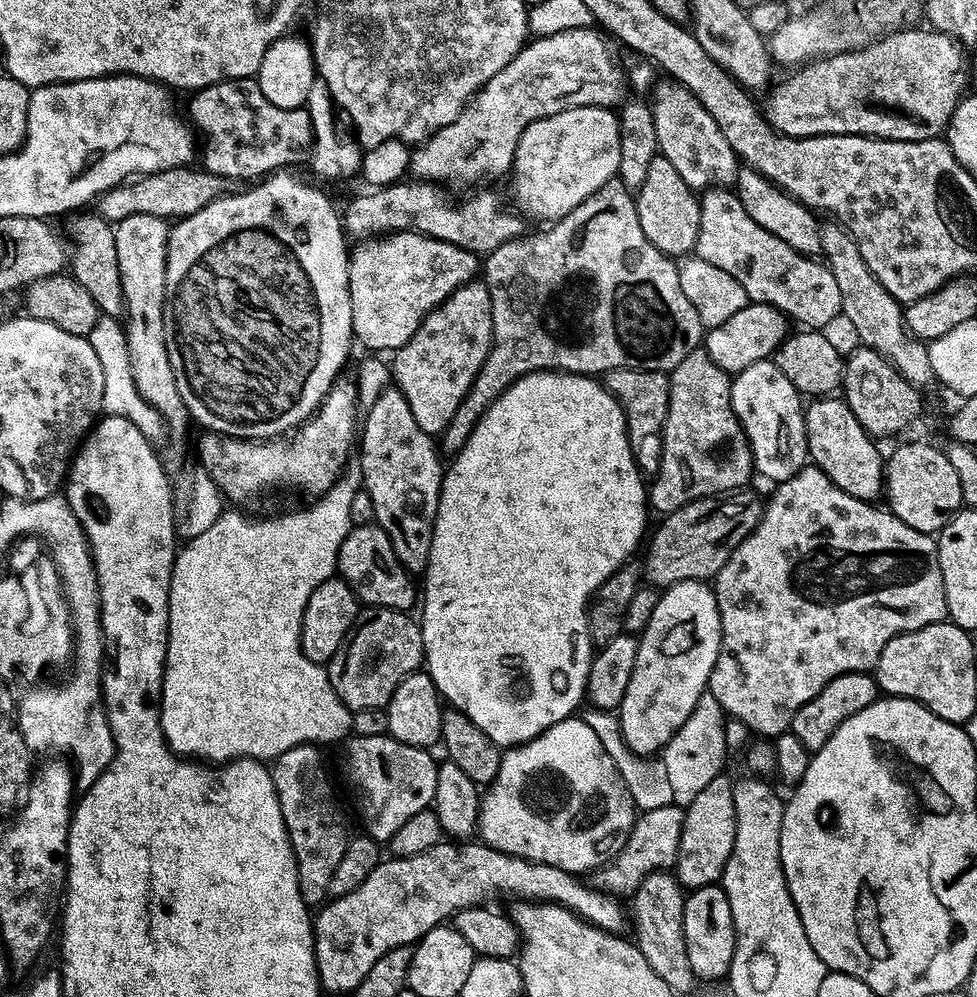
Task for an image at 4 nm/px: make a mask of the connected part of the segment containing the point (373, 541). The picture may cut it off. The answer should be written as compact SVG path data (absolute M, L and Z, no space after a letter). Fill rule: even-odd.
M375 522L357 524L346 534L345 541L338 550L336 571L339 579L346 581L350 590L354 590L357 600L361 602L367 602L377 608L397 610L412 610L415 604L417 607L417 585L416 588L412 585L413 577L402 566L402 562L398 562L398 554L394 554L394 546L390 546L386 530L382 530Z

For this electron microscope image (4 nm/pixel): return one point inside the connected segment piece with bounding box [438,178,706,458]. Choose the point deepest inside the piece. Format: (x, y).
(591, 294)

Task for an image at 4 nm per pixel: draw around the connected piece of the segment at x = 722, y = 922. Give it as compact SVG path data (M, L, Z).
M714 883L691 889L684 897L682 926L686 934L686 955L690 958L690 970L694 970L697 981L723 981L732 965L736 945L734 914L730 914L730 898L726 898L723 886Z

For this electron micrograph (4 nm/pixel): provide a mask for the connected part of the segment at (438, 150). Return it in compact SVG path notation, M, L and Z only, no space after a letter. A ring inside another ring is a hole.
M595 27L571 28L529 39L515 58L506 62L506 66L502 66L502 70L498 70L498 74L494 74L494 78L490 78L486 86L473 94L462 114L458 114L458 118L454 118L450 126L439 128L412 152L411 175L420 182L465 180L466 183L472 184L468 186L476 186L481 182L496 182L492 180L498 179L499 176L507 177L511 173L514 150L518 150L518 142L530 122L538 122L542 118L571 108L615 109L623 104L629 92L624 85L624 72L612 57L611 46L613 47Z

